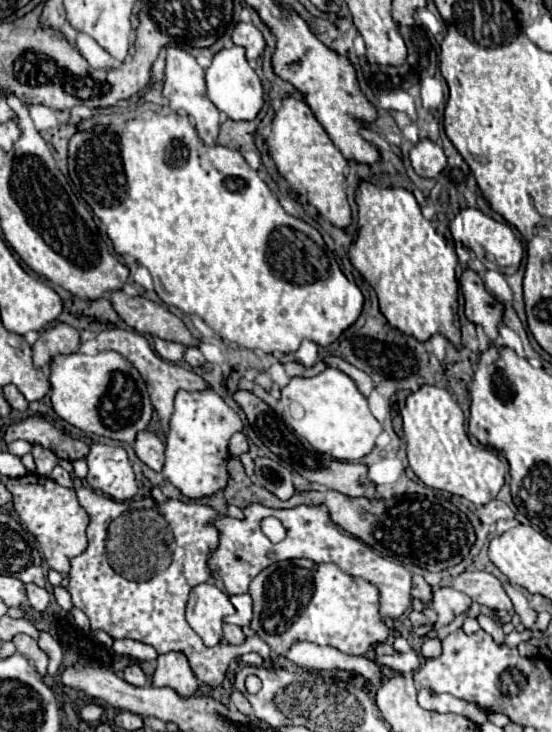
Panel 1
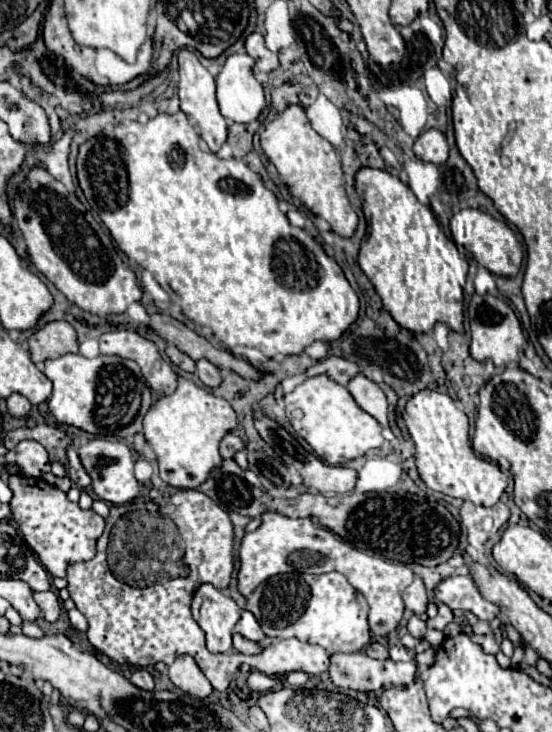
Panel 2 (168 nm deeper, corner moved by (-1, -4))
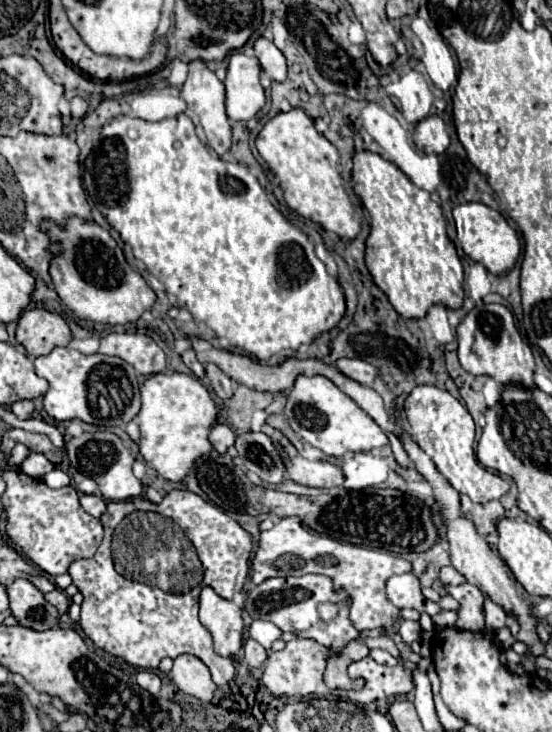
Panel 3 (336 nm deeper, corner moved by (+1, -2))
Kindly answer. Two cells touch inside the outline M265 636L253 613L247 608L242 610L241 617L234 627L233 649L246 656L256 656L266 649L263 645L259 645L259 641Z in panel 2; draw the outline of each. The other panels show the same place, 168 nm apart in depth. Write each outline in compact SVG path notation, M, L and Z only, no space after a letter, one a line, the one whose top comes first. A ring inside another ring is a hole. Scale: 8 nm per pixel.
M247 608L242 610L241 617L234 627L234 632L240 633L246 639L257 642L266 636L253 613L250 613Z
M233 633L232 636L233 649L246 656L256 656L264 652L266 647L259 645L259 642L246 639L240 633Z

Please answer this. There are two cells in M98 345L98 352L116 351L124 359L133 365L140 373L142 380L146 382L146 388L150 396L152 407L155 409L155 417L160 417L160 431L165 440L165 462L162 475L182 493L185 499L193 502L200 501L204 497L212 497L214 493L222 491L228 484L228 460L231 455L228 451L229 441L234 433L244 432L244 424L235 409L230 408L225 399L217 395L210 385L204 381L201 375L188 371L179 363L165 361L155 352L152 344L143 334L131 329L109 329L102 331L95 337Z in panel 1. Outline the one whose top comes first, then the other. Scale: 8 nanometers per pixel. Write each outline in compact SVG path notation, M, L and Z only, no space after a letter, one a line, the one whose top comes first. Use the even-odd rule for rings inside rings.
M127 328L109 329L109 331L102 331L102 333L96 336L95 341L98 345L98 352L116 351L116 353L120 353L140 373L142 380L146 382L150 401L152 407L155 409L155 417L156 419L160 417L162 431L159 431L162 437L168 434L170 418L172 418L172 414L174 413L174 398L179 389L191 392L210 389L210 385L204 381L201 375L186 370L179 363L168 362L159 357L159 354L153 349L152 344L149 344L144 335L137 333L137 331Z
M212 388L206 391L183 391L179 389L174 398L174 413L170 418L169 430L165 440L165 462L162 475L182 493L185 499L193 502L204 497L212 497L214 493L222 491L228 484L228 451L229 441L234 433L244 432L244 424L235 409L230 408L225 399L217 395Z

